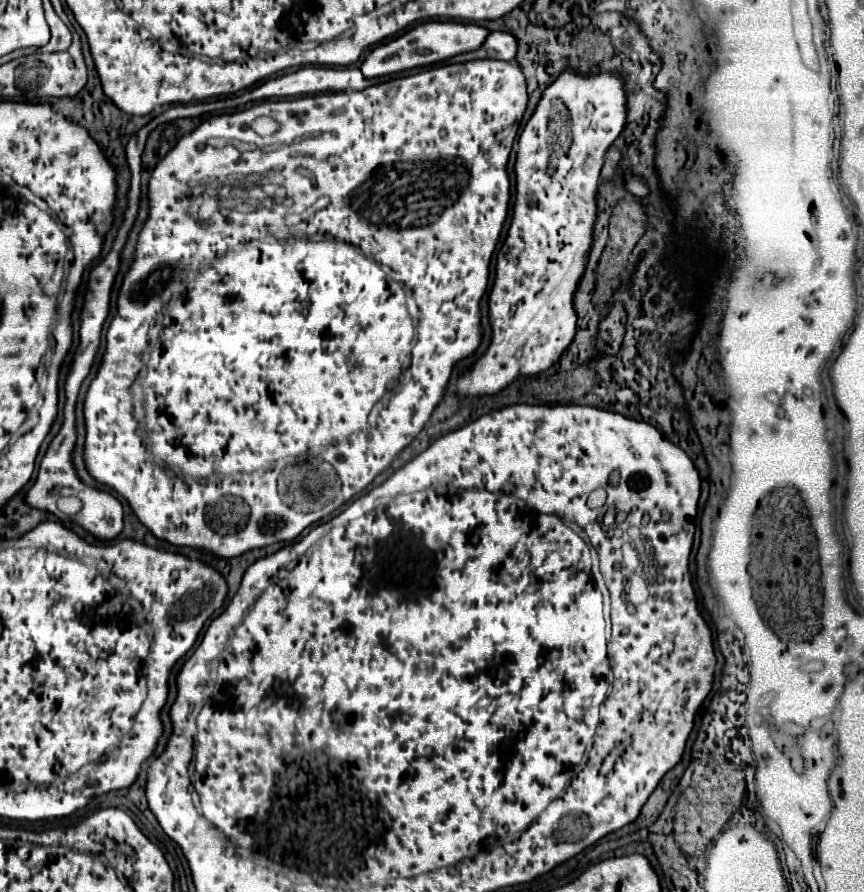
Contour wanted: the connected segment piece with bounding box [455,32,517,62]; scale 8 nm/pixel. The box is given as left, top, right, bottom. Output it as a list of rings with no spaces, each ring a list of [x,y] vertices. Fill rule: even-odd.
[[[489,32],[481,48],[473,52],[459,54],[455,62],[477,60],[477,58],[493,58],[493,60],[513,60],[517,54],[517,40],[509,32]]]

